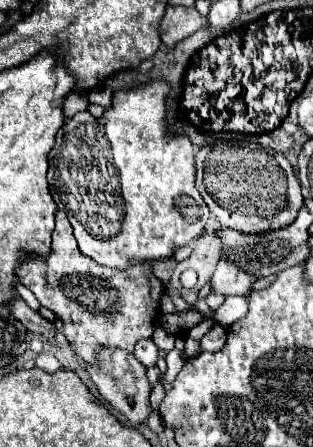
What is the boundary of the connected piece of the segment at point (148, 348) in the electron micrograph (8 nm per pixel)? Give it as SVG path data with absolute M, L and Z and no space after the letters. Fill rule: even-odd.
M138 340L136 348L134 348L134 356L138 356L138 360L150 368L156 364L156 358L158 358L158 348L152 340Z

